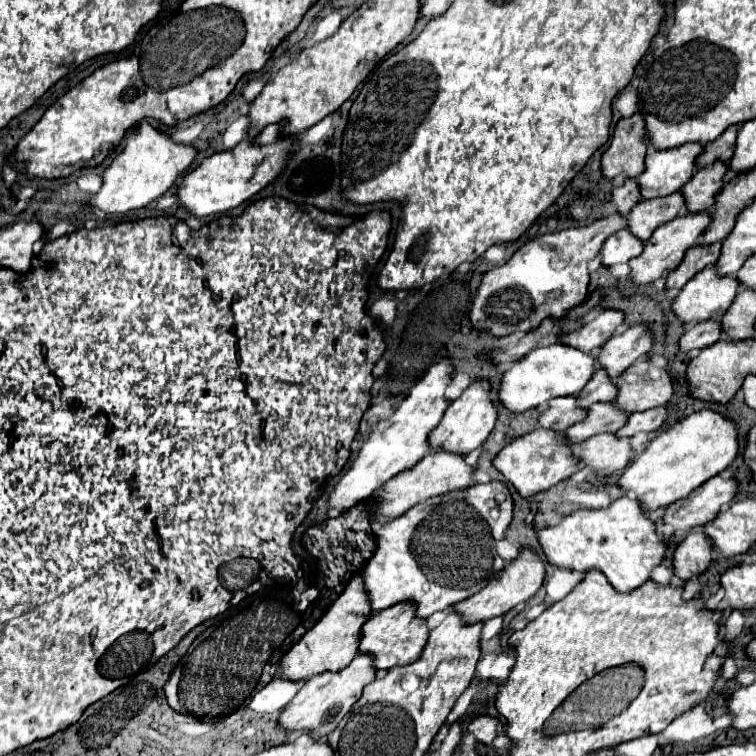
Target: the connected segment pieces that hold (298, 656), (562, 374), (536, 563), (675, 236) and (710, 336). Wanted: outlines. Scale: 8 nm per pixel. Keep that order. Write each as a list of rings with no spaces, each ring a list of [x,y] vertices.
[[[356,574],[348,588],[338,596],[338,600],[328,608],[328,612],[300,638],[298,644],[294,644],[290,650],[284,652],[280,660],[280,674],[292,682],[308,680],[312,676],[318,676],[322,672],[340,672],[350,664],[350,660],[356,656],[356,640],[360,640],[360,616],[368,612],[368,600],[364,604],[364,586],[360,582],[360,574]]]
[[[552,344],[548,348],[534,348],[502,374],[500,388],[498,388],[498,402],[506,410],[520,414],[552,398],[572,396],[580,392],[580,388],[584,388],[594,368],[596,368],[596,360],[590,358],[590,354],[580,352],[576,348],[568,348],[562,344]]]
[[[522,550],[522,554],[508,568],[500,570],[496,574],[496,578],[484,590],[480,590],[474,596],[470,596],[470,598],[454,604],[452,608],[454,608],[456,614],[460,614],[460,618],[462,618],[464,624],[486,622],[486,620],[490,620],[494,616],[502,616],[502,614],[506,614],[508,610],[512,610],[514,606],[526,602],[528,598],[532,598],[538,592],[538,588],[544,582],[544,568],[546,568],[546,564],[544,564],[544,560],[540,560],[538,554],[534,554],[530,550]]]
[[[704,212],[704,214],[686,214],[686,216],[674,218],[672,222],[666,222],[660,228],[656,228],[656,232],[650,236],[650,240],[644,242],[644,252],[638,258],[632,258],[628,262],[630,282],[634,286],[644,286],[644,284],[658,280],[664,272],[668,272],[668,268],[672,268],[672,264],[678,264],[684,258],[684,252],[694,246],[696,236],[700,236],[700,232],[706,226],[708,226],[708,214]]]
[[[706,320],[704,324],[694,324],[690,330],[686,330],[678,340],[678,348],[680,352],[702,350],[708,344],[714,344],[718,338],[720,338],[720,322]]]

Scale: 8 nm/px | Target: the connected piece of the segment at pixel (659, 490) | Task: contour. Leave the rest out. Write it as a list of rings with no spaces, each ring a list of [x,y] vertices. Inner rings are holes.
[[[712,410],[694,412],[658,434],[646,450],[624,468],[622,476],[616,480],[616,486],[624,492],[632,492],[644,512],[658,510],[680,500],[680,496],[686,496],[706,480],[726,470],[738,452],[740,442],[732,420]]]

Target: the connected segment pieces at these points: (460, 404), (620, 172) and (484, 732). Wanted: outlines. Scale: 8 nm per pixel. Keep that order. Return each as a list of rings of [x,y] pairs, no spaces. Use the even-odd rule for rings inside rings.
[[[486,380],[472,382],[462,392],[462,396],[446,408],[438,426],[428,434],[428,444],[430,444],[430,448],[468,456],[472,450],[476,450],[488,438],[494,424],[496,424],[496,402],[492,400],[492,390],[490,390],[488,382]]]
[[[640,114],[618,120],[614,126],[612,142],[602,154],[602,178],[636,178],[644,172],[644,156],[648,144],[644,144],[644,120]]]
[[[474,716],[466,728],[470,734],[474,734],[474,738],[482,744],[492,744],[494,736],[498,730],[502,730],[502,724],[496,718],[490,716]]]

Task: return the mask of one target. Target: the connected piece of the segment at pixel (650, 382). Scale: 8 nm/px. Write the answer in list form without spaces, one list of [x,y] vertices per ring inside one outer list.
[[[638,358],[636,364],[630,364],[626,372],[616,378],[616,386],[618,394],[612,404],[626,414],[666,406],[674,394],[668,372],[652,366],[646,358]]]

